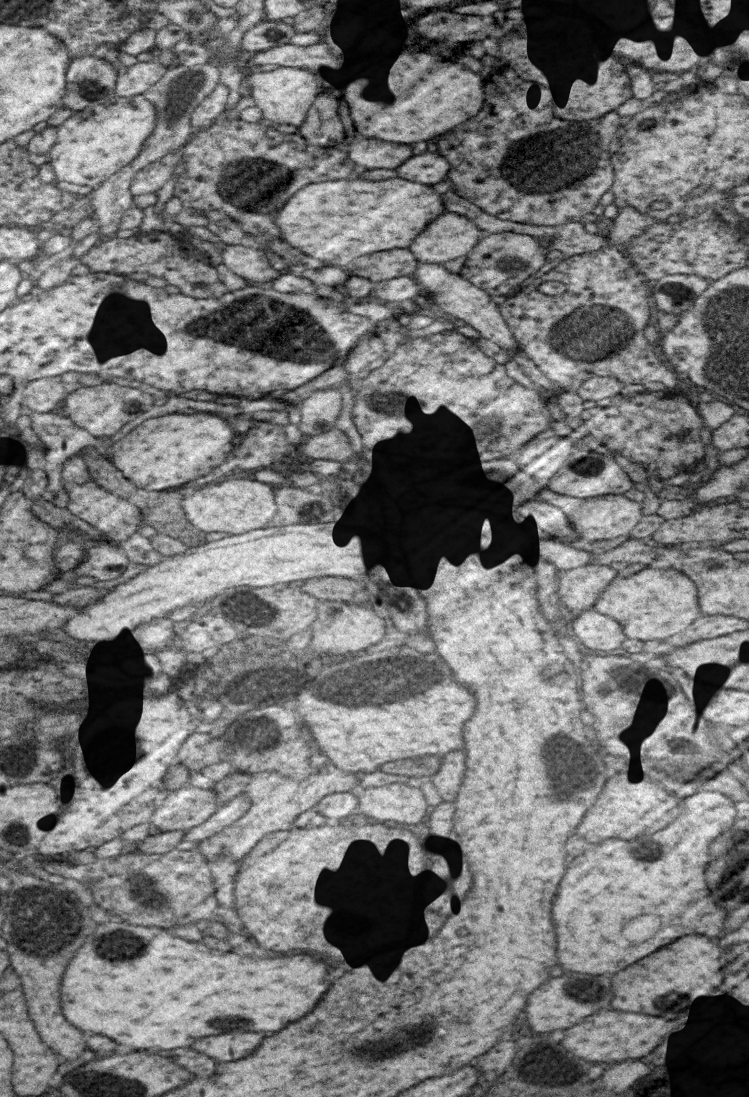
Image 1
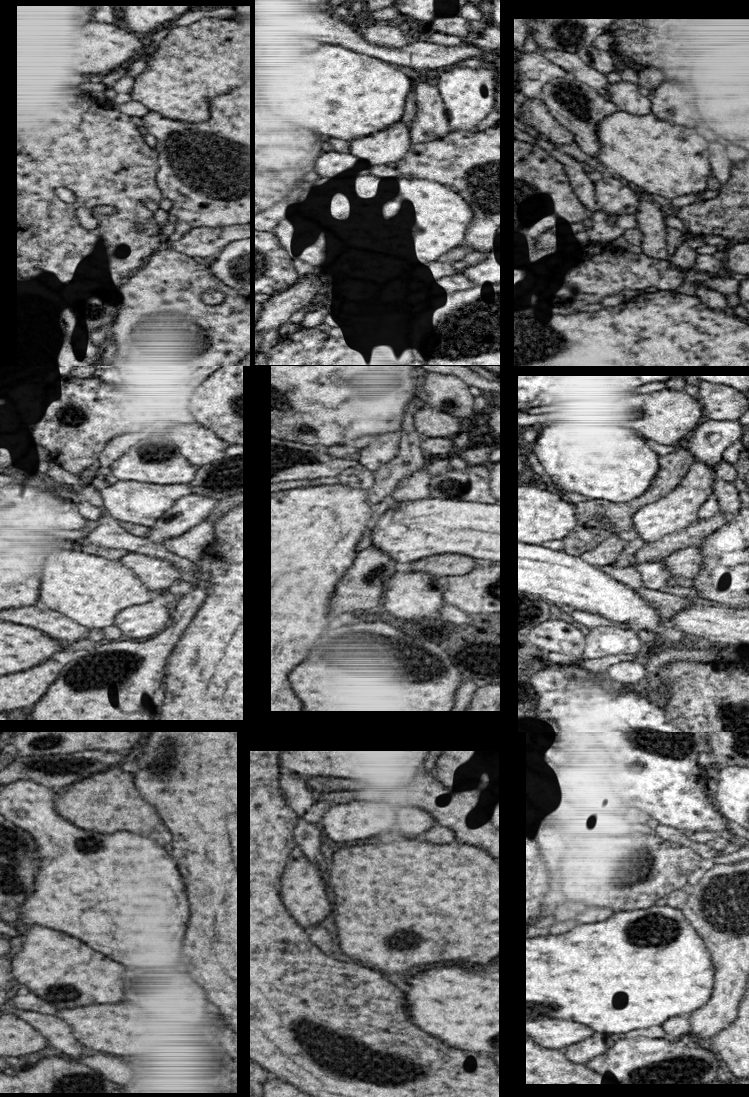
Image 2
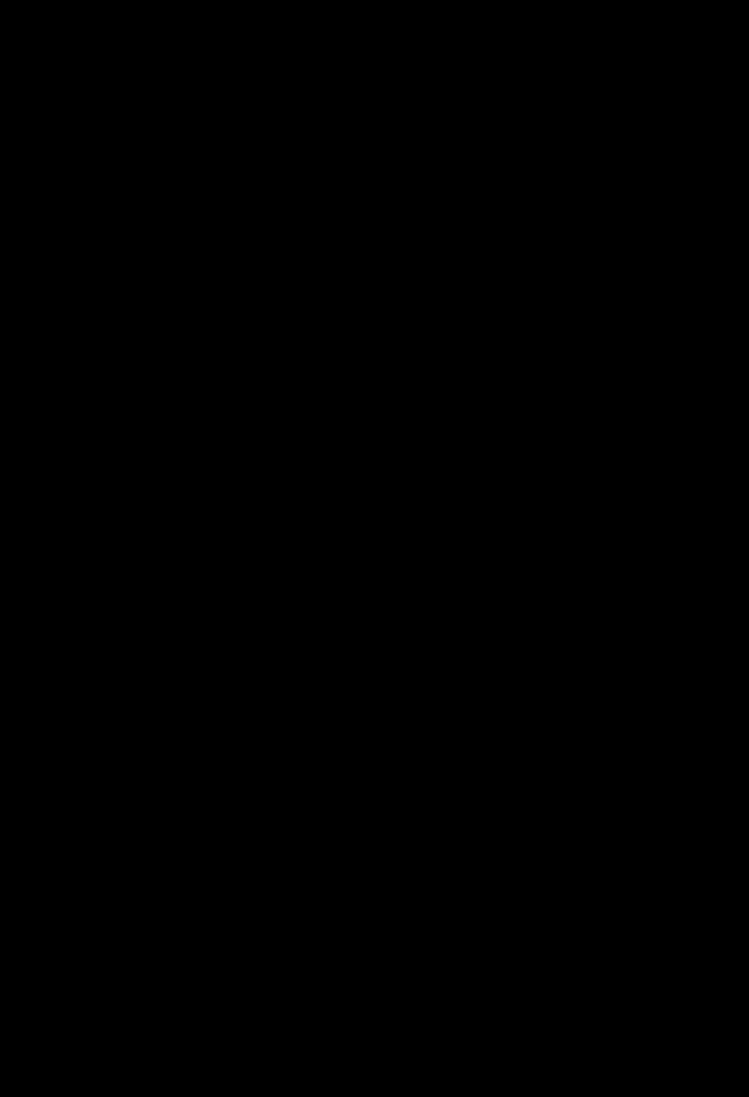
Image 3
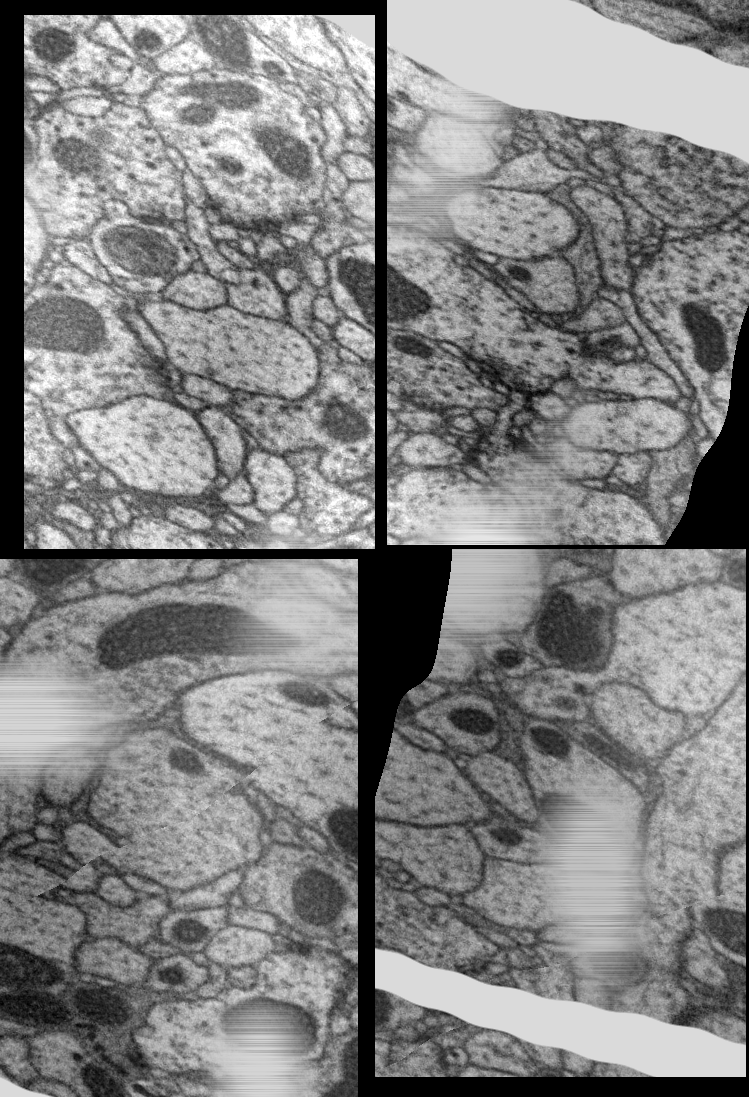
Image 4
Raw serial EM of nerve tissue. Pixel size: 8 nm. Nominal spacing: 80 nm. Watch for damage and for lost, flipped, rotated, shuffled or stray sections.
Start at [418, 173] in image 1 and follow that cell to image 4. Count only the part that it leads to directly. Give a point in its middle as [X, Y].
[205, 389]

